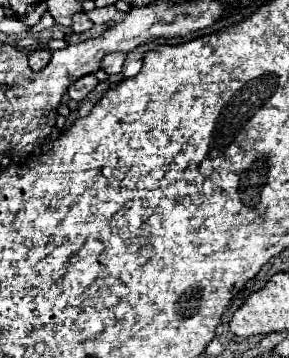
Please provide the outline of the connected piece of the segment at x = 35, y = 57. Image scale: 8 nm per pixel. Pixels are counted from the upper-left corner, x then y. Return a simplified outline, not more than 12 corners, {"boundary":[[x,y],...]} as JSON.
{"boundary":[[46,49],[28,51],[30,69],[40,71],[50,61]]}

